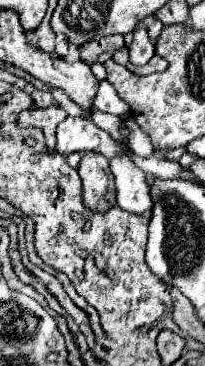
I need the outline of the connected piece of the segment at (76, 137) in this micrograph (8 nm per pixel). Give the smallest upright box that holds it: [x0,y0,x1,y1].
[57,116,123,158]

